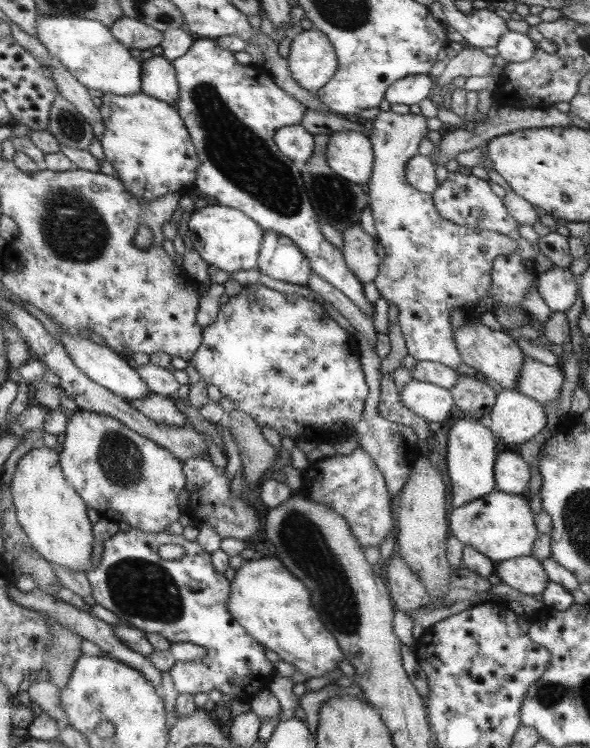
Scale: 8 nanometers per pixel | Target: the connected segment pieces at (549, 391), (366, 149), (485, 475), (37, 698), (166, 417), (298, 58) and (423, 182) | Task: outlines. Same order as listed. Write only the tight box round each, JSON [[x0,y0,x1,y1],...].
[[517,355,564,405],[327,130,374,187],[446,413,501,508],[28,679,69,729],[127,394,186,428],[287,26,337,92],[405,152,439,195]]

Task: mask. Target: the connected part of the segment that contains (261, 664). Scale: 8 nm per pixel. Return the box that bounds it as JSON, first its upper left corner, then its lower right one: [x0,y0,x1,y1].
[87,529,275,702]

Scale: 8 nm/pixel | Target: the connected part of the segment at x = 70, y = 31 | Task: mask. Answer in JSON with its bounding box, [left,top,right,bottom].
[36,15,142,94]

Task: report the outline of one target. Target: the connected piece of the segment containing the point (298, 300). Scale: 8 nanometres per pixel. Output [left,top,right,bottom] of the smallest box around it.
[191,284,369,442]

